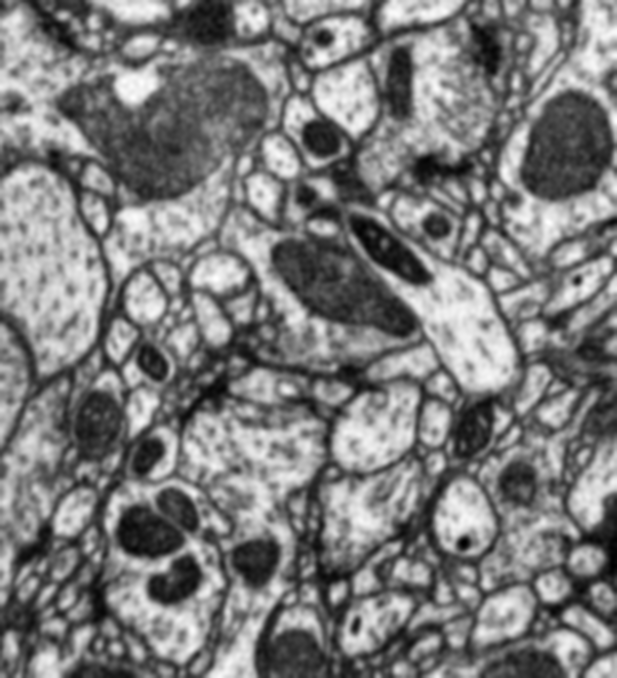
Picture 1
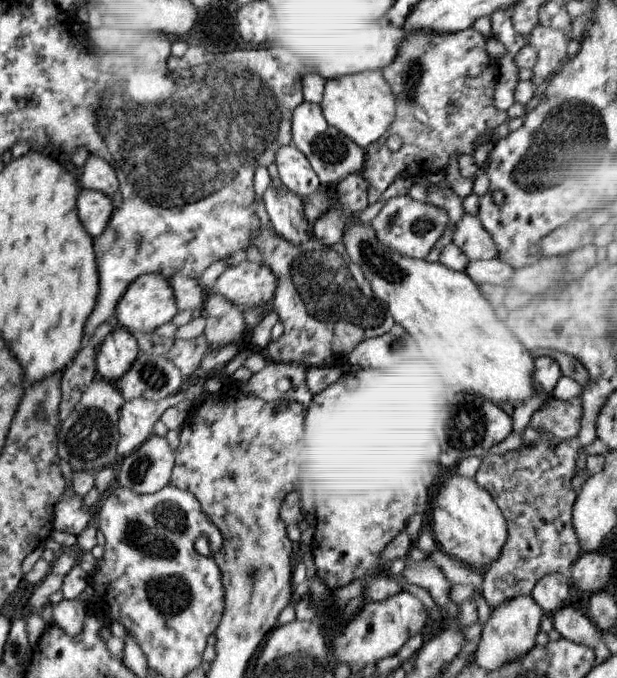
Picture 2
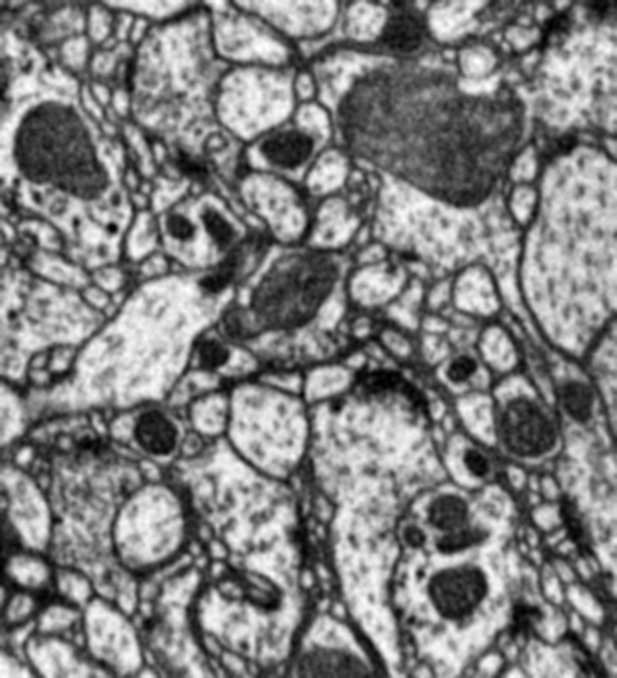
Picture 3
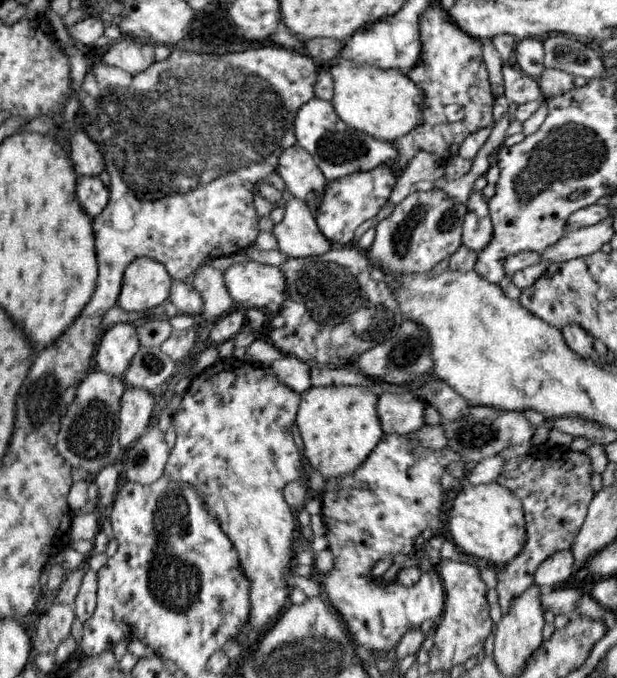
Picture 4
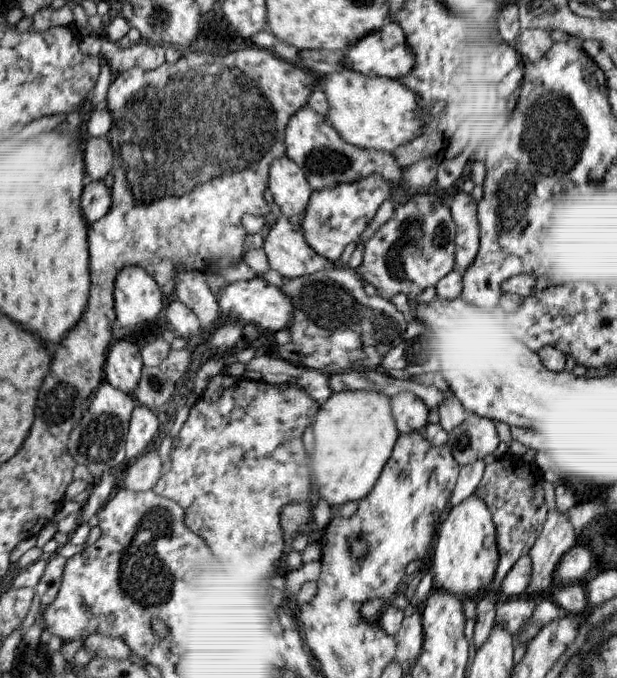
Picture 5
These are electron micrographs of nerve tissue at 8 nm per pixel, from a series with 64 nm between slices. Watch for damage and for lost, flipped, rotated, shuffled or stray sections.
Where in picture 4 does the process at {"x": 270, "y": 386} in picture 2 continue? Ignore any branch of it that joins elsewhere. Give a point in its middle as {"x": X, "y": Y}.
{"x": 291, "y": 372}

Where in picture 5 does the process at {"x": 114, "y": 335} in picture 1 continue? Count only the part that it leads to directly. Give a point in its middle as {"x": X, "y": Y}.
{"x": 124, "y": 364}

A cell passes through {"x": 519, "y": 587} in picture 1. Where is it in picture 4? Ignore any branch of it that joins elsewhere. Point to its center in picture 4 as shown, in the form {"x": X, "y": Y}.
{"x": 519, "y": 635}

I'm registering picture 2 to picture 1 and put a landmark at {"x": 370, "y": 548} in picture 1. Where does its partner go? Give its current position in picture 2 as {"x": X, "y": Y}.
{"x": 373, "y": 546}

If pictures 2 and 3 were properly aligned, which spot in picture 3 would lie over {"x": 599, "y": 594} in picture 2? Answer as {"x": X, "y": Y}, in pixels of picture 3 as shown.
{"x": 23, "y": 592}

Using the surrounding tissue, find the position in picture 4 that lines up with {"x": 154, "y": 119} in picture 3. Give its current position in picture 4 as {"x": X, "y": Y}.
{"x": 471, "y": 129}

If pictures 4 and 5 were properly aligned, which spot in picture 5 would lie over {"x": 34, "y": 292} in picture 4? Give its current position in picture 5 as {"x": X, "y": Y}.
{"x": 30, "y": 304}

